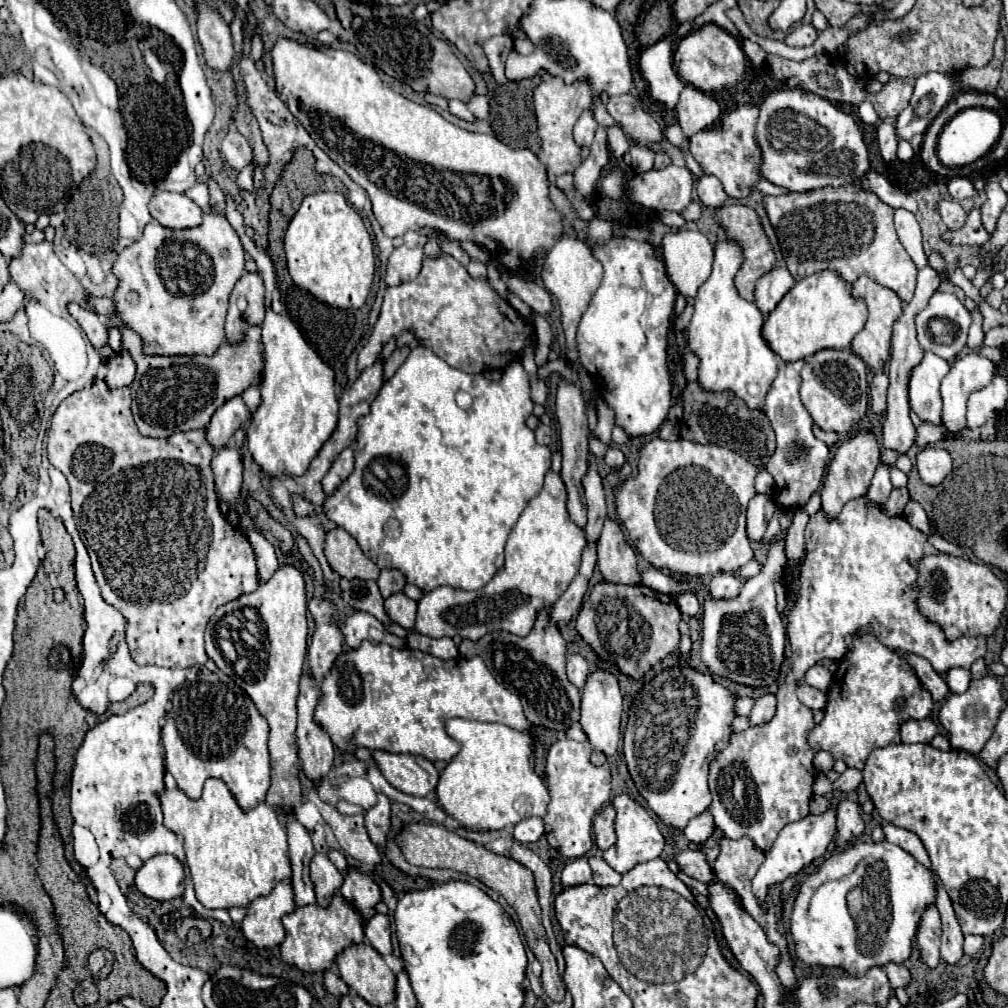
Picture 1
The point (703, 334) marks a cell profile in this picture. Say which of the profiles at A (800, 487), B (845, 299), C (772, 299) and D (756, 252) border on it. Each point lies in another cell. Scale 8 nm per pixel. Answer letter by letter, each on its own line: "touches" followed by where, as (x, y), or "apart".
A: touches (770, 384)
B: touches (766, 340)
C: touches (758, 309)
D: touches (739, 269)

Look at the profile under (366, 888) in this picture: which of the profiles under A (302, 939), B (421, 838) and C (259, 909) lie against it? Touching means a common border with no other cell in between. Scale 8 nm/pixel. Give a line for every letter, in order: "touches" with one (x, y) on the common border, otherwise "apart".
A: touches (352, 904)
B: apart
C: apart

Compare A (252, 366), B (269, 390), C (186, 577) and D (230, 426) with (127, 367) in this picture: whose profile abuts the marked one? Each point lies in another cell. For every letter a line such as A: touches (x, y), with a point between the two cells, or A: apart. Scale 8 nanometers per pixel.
A: touches (133, 362)
B: apart
C: touches (114, 387)
D: apart

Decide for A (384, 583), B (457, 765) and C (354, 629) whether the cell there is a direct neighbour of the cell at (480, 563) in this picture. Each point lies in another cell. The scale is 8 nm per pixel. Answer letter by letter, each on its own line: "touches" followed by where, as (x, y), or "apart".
A: touches (396, 569)
B: apart
C: apart

